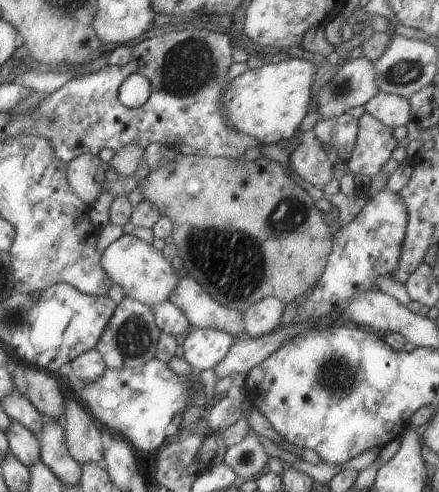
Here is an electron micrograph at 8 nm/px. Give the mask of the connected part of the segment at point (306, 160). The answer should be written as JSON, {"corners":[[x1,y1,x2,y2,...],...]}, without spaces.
{"corners":[[306,141,295,146,288,155,288,165,301,179,322,189,332,181,333,165,326,159,321,146,309,145]]}

